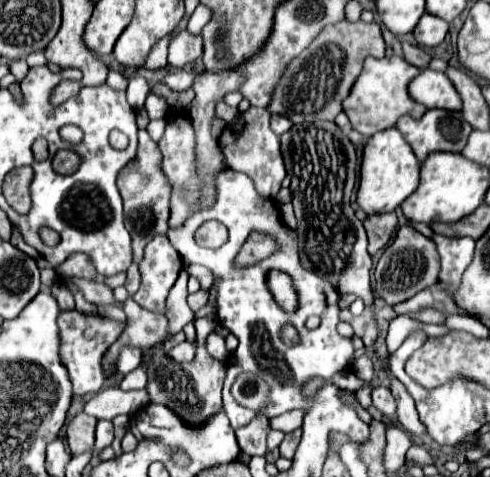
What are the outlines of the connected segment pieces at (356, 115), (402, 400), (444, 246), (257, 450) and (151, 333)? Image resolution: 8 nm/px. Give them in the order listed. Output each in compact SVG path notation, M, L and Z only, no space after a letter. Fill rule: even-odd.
M400 56L380 58L380 60L378 58L366 58L364 70L358 76L358 80L354 82L354 86L350 90L350 96L344 102L344 112L350 118L352 128L358 130L364 136L372 136L380 130L392 128L402 114L410 114L414 110L416 102L412 100L412 96L408 92L408 84L422 70L424 68L416 68Z
M392 380L392 394L396 398L396 404L398 404L398 420L402 424L402 428L414 436L422 436L426 434L426 426L420 422L418 418L418 412L416 412L416 406L414 406L414 400L408 396L406 388L398 382L398 380Z
M432 234L432 240L438 248L440 254L440 282L446 284L446 292L450 298L454 298L454 294L460 288L460 280L464 270L468 268L468 264L472 262L472 254L474 254L474 240L464 236L464 238L450 238L450 236L440 236L440 234Z
M258 414L248 426L236 430L236 438L240 450L250 456L264 456L266 454L266 436L270 432L270 420L264 414Z
M132 298L124 302L124 312L126 312L124 336L118 338L114 346L110 346L110 350L106 350L106 358L102 364L106 378L110 378L110 370L114 370L114 358L118 356L122 344L130 344L136 348L152 348L154 344L160 344L164 340L162 336L168 334L168 318L164 314L144 310Z

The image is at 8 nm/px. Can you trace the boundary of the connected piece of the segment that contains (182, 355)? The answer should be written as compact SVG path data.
M184 340L182 344L178 344L170 350L170 358L174 358L176 362L190 362L194 358L194 352L196 352L196 344Z

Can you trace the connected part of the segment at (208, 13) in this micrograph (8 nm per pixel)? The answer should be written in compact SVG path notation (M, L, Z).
M198 4L198 8L194 10L190 22L188 22L188 32L192 34L200 34L200 30L212 20L212 10L204 4Z

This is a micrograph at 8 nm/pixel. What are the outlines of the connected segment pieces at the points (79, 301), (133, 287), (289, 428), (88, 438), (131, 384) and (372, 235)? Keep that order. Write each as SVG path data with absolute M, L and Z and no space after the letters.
M74 290L74 300L76 300L76 310L78 312L82 312L82 314L98 314L98 308L92 306L90 302L86 302L80 290Z
M132 264L130 268L128 268L128 278L126 278L126 290L130 292L130 296L138 290L138 286L140 286L140 274L138 274L138 266L136 264Z
M294 410L294 412L286 412L286 414L280 414L276 418L272 418L272 428L274 430L280 430L284 434L288 432L294 432L302 426L302 412L300 410Z
M84 414L74 416L74 420L66 428L66 442L72 450L72 454L78 454L78 452L94 446L94 426L96 426L96 422L98 420L94 416L84 416Z
M136 368L134 372L126 374L120 382L122 390L140 390L146 386L146 370L144 368Z
M394 212L374 214L374 216L368 216L368 220L364 222L364 228L366 228L366 234L368 234L368 242L370 242L368 252L374 256L394 236L394 232L398 228L398 218L396 218Z

